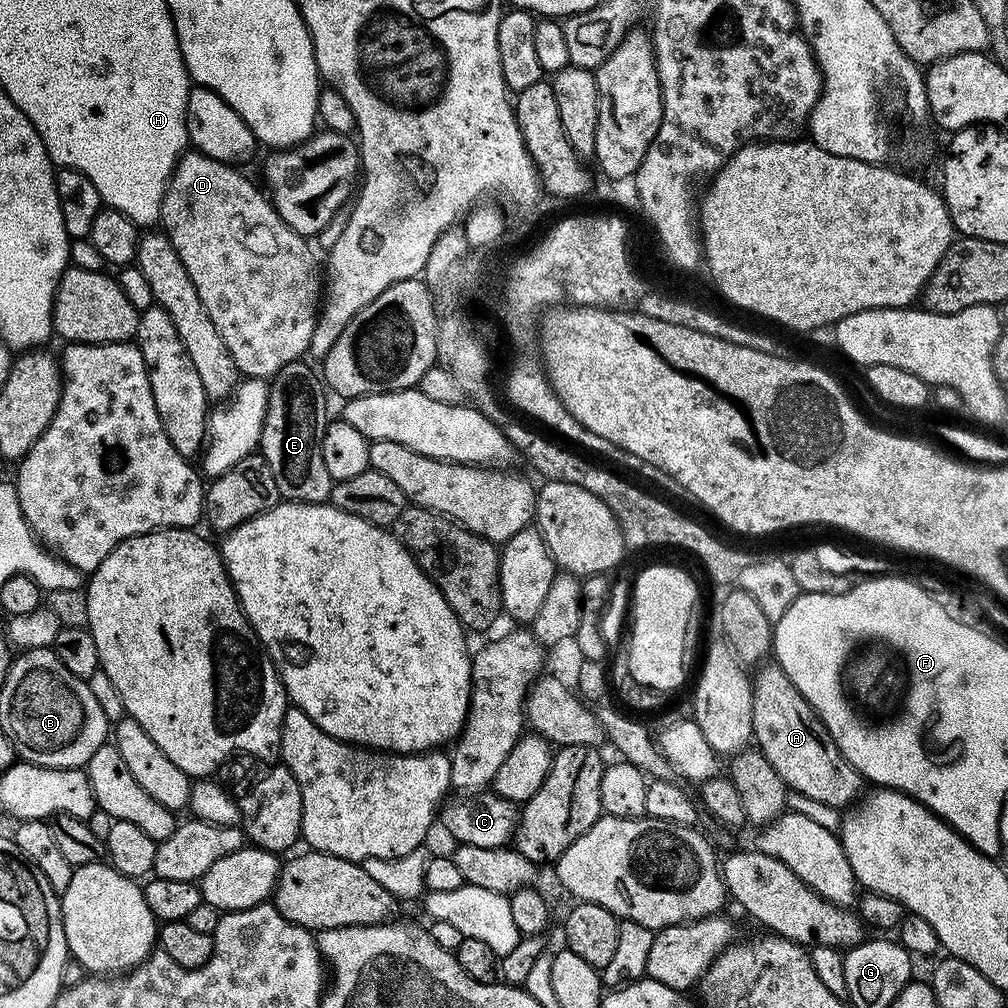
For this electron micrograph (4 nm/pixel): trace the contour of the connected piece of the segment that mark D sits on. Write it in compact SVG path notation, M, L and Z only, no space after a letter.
M185 151L172 171L172 177L168 179L168 189L160 207L159 223L170 238L178 258L182 258L182 266L186 266L186 274L190 274L190 282L194 282L198 298L202 298L202 306L206 306L206 314L210 314L210 322L218 326L218 334L222 334L222 342L226 342L226 350L230 350L237 370L248 378L271 378L278 370L282 370L282 366L301 359L308 351L310 338L314 338L314 326L322 311L322 268L321 265L320 268L316 265L316 256L308 245L311 243L290 230L290 226L286 226L286 222L282 222L277 214L271 199L263 191L260 193L240 172L243 171L239 167L223 164L201 152Z

